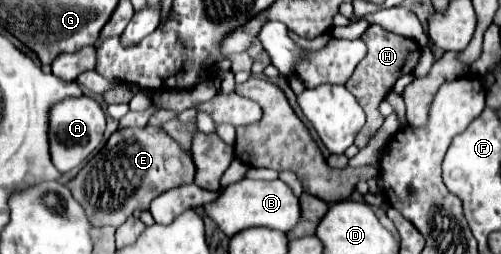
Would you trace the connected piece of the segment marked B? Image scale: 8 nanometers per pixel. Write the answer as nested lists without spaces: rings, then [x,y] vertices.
[[[241,179],[237,183],[231,183],[221,191],[217,201],[205,205],[205,211],[227,237],[233,237],[251,227],[267,227],[267,229],[277,229],[287,233],[301,219],[299,199],[293,195],[291,187],[281,179],[275,179],[275,181]]]

